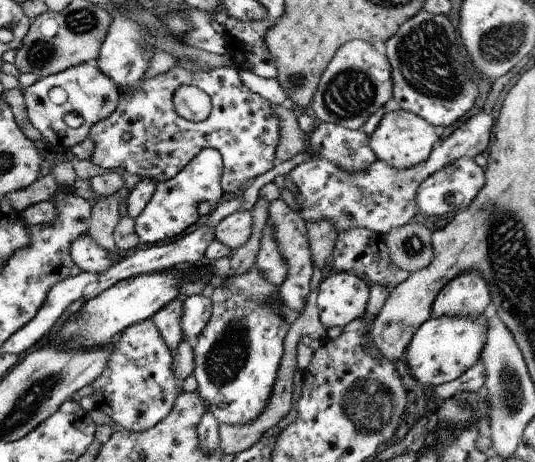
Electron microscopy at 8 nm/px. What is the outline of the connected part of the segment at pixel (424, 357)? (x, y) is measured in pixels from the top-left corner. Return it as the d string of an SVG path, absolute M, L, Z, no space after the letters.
M441 316L431 317L427 322L423 322L411 338L402 357L413 378L424 386L437 386L459 378L466 370L475 366L487 338L489 326L486 320L484 316L481 318Z

